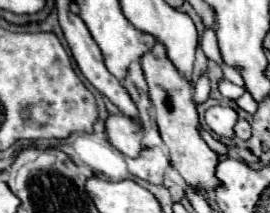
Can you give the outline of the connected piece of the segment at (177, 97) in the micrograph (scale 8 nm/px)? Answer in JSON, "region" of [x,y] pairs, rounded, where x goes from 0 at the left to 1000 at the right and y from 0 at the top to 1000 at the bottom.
{"region":[[[570,207],[570,225],[519,272],[519,300],[541,357],[556,469],[578,535],[578,582],[622,695],[637,779],[659,798],[659,817],[681,836],[696,873],[741,901],[793,901],[815,873],[815,845],[800,836],[807,723],[785,714],[770,676],[756,667],[756,648],[741,638],[741,563],[726,554],[726,498],[711,488],[719,413],[659,338],[659,319],[622,282],[615,225],[600,207]]]}

